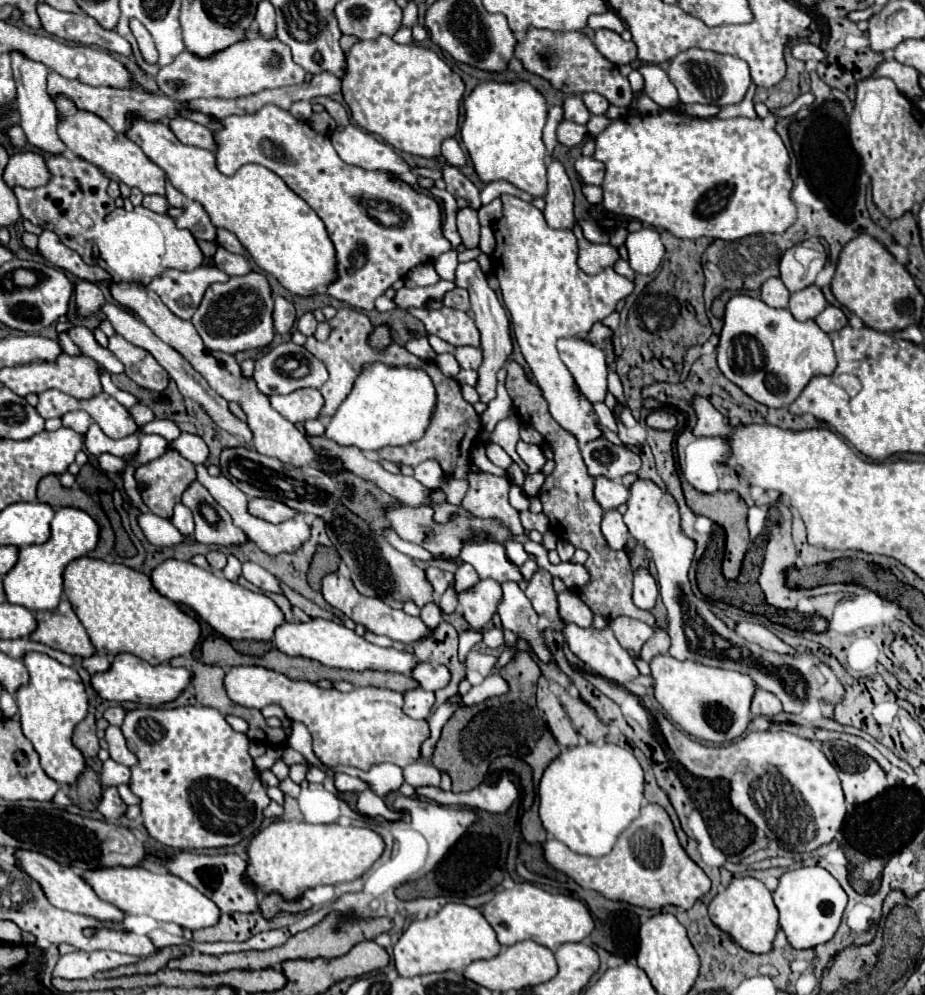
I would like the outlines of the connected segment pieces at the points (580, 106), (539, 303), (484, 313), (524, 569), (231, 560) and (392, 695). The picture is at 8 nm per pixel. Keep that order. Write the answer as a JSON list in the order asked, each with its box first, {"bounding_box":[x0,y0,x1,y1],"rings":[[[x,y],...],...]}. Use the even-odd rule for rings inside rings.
[{"bounding_box":[562,95,590,125],"rings":[[[570,95],[570,97],[566,97],[562,109],[564,109],[564,119],[568,119],[568,121],[586,125],[588,119],[590,119],[590,111],[588,111],[588,107],[584,105],[582,97],[578,97],[578,95]]]},{"bounding_box":[490,195,634,445],"rings":[[[506,195],[506,213],[500,217],[500,221],[496,221],[496,225],[492,229],[496,235],[496,249],[490,255],[492,269],[494,269],[494,275],[500,283],[504,305],[510,311],[510,321],[512,321],[516,341],[520,345],[520,351],[522,351],[526,363],[532,369],[536,385],[542,389],[544,399],[550,405],[550,415],[554,417],[554,421],[562,429],[566,429],[568,433],[572,433],[576,437],[578,445],[584,445],[588,441],[604,437],[600,427],[598,427],[598,417],[592,409],[592,403],[584,397],[584,393],[580,393],[572,373],[560,361],[558,351],[556,351],[556,341],[560,337],[576,337],[580,333],[588,333],[592,323],[602,321],[606,315],[610,315],[616,309],[616,303],[620,299],[626,299],[632,293],[634,283],[620,277],[612,267],[604,269],[600,273],[600,279],[586,275],[576,265],[576,237],[574,237],[574,233],[564,231],[564,229],[558,229],[558,231],[550,229],[544,221],[542,211],[536,209],[532,203],[526,203],[518,197]]]},{"bounding_box":[456,261,512,403],"rings":[[[468,261],[468,263],[460,263],[456,269],[456,285],[468,289],[470,293],[470,303],[472,303],[472,311],[474,311],[474,321],[476,327],[480,331],[480,345],[482,345],[482,353],[484,353],[484,361],[478,369],[478,383],[476,383],[476,391],[480,395],[482,403],[490,403],[496,397],[496,373],[500,367],[506,365],[510,353],[512,353],[512,333],[510,333],[510,321],[506,315],[506,309],[500,305],[496,293],[488,287],[484,273],[480,271],[476,261]]]},{"bounding_box":[519,559,538,589],"rings":[[[529,559],[524,563],[524,565],[520,568],[520,571],[524,577],[524,581],[519,583],[519,587],[521,589],[526,589],[528,582],[532,578],[533,574],[538,571],[538,565],[534,560]]]},{"bounding_box":[222,557,240,583],"rings":[[[228,557],[228,565],[224,567],[224,571],[222,571],[222,575],[228,579],[228,581],[232,581],[232,583],[236,583],[238,581],[238,577],[240,577],[240,561],[236,559],[236,557]]]},{"bounding_box":[224,667,434,786],"rings":[[[232,667],[226,673],[224,687],[228,697],[238,705],[262,709],[276,703],[290,721],[304,723],[312,735],[314,755],[328,767],[342,763],[370,771],[380,763],[394,763],[398,767],[412,763],[411,786],[428,785],[424,781],[424,769],[434,766],[426,765],[420,759],[420,745],[428,737],[428,723],[410,719],[402,711],[402,695],[396,691],[356,687],[352,693],[340,693],[336,689],[322,689],[316,683],[292,681],[282,673],[260,667]]]}]

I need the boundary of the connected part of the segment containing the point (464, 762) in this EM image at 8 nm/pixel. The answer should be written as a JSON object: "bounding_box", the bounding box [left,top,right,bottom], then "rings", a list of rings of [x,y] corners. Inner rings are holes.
{"bounding_box":[432,653,572,793],"rings":[[[516,653],[516,657],[506,667],[502,667],[500,675],[510,683],[510,691],[506,695],[488,699],[472,707],[456,709],[442,729],[432,761],[438,769],[450,773],[454,793],[472,791],[474,787],[478,787],[484,781],[490,761],[500,755],[514,755],[526,761],[532,767],[534,783],[538,783],[550,761],[558,757],[558,753],[572,749],[568,745],[556,745],[556,739],[542,723],[542,713],[536,707],[536,683],[540,669],[532,655]]]}

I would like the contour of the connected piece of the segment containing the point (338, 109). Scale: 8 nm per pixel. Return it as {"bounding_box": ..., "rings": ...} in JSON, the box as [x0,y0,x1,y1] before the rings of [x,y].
{"bounding_box":[311,97,350,126],"rings":[[[316,97],[311,100],[312,105],[317,103],[324,106],[325,110],[328,111],[338,126],[346,126],[350,123],[349,115],[342,104],[333,101],[328,97]]]}

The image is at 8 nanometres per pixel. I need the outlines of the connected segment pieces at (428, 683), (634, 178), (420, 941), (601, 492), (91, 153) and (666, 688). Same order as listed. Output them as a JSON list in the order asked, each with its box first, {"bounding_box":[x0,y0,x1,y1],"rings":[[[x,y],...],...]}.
[{"bounding_box":[410,663,450,691],"rings":[[[418,663],[410,675],[414,681],[418,681],[418,685],[424,691],[438,691],[450,681],[448,669],[444,665],[432,665],[432,663]]]},{"bounding_box":[594,111,796,239],"rings":[[[682,111],[660,115],[628,115],[610,123],[596,137],[594,159],[606,165],[602,183],[602,207],[626,219],[638,219],[652,227],[664,227],[682,239],[742,239],[754,233],[784,233],[796,221],[796,205],[790,199],[790,157],[774,129],[764,129],[760,119],[698,119]]]},{"bounding_box":[394,903,500,977],"rings":[[[448,903],[434,917],[412,921],[394,945],[394,965],[402,977],[428,975],[456,971],[462,973],[462,965],[468,967],[476,959],[492,959],[500,953],[500,943],[496,941],[494,929],[482,917],[480,909]]]},{"bounding_box":[594,477,630,511],"rings":[[[598,477],[596,485],[594,485],[594,497],[604,511],[610,511],[610,509],[616,509],[618,505],[626,503],[630,493],[622,483]]]},{"bounding_box":[56,97,166,195],"rings":[[[56,97],[56,107],[60,113],[60,121],[58,121],[58,135],[62,139],[62,143],[78,157],[94,163],[96,167],[100,167],[104,173],[116,177],[118,181],[126,183],[128,187],[138,187],[144,195],[166,195],[164,187],[166,187],[166,175],[164,171],[152,163],[140,147],[136,147],[136,143],[132,143],[124,133],[116,133],[112,131],[112,127],[102,121],[100,117],[96,117],[94,113],[88,111],[78,111],[76,105],[72,105],[72,101],[68,101],[66,97]]]},{"bounding_box":[650,655,756,743],"rings":[[[670,655],[654,657],[650,669],[656,701],[686,733],[712,743],[728,743],[746,731],[750,703],[756,691],[752,677],[738,671],[696,665],[694,661],[678,661]]]}]

